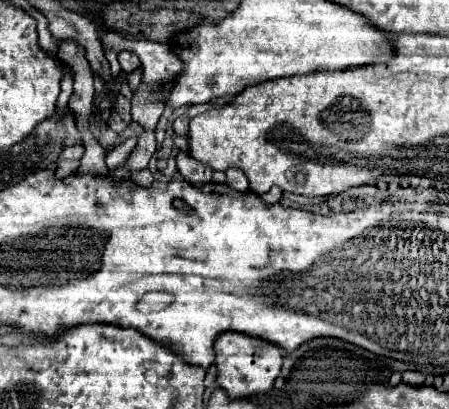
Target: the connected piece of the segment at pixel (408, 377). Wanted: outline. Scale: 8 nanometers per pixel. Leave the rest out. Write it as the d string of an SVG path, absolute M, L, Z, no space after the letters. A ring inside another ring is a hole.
M407 370L407 372L403 372L403 382L405 384L413 384L413 386L417 386L417 384L427 384L427 374L423 374L423 372L417 372L417 370Z

